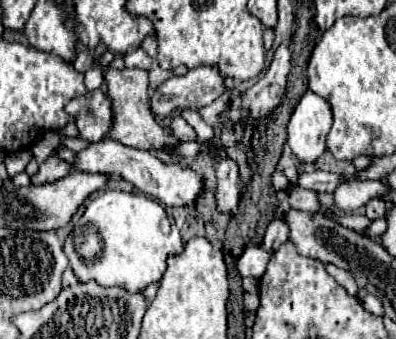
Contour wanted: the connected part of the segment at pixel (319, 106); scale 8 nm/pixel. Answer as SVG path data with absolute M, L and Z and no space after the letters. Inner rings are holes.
M307 90L295 106L289 128L287 144L301 162L315 162L325 152L325 136L331 128L333 114L325 98Z

